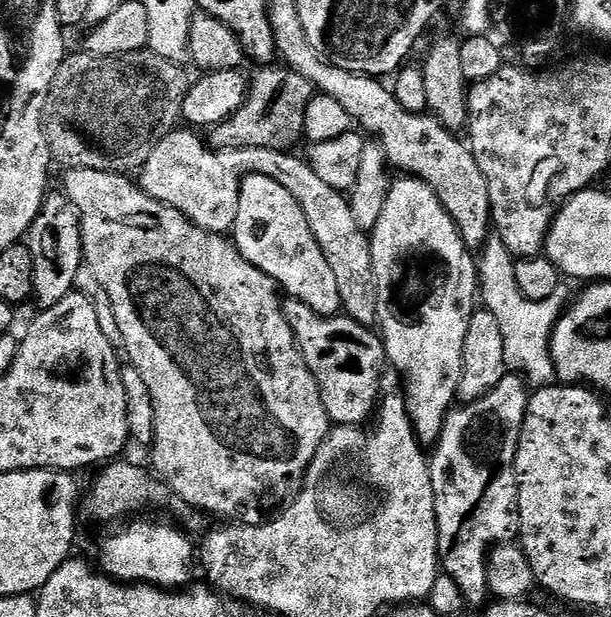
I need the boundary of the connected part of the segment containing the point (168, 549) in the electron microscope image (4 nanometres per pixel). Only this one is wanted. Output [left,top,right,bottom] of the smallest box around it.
[99,520,194,592]

